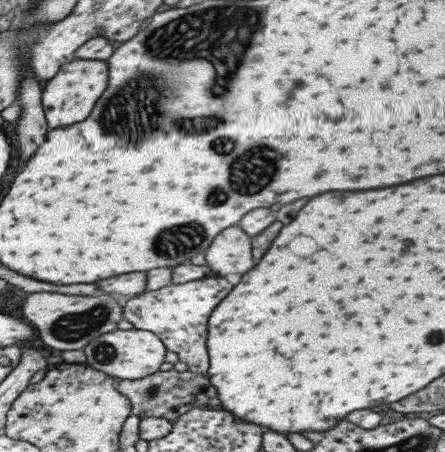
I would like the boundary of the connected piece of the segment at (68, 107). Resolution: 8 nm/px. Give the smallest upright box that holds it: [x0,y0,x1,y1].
[40,58,107,128]

